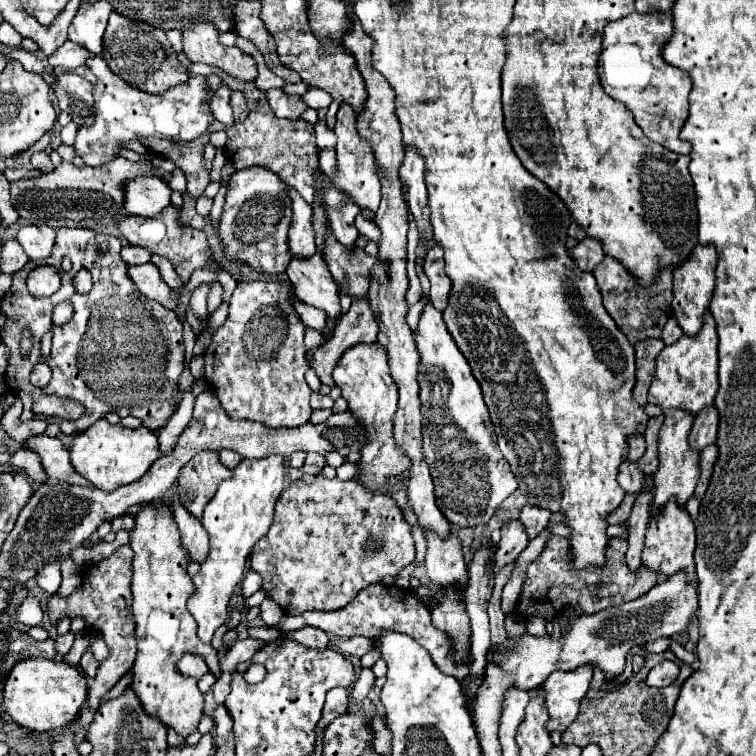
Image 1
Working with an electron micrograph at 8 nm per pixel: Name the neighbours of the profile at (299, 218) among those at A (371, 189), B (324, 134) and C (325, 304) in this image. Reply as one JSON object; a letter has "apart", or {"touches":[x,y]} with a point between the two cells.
{"A":"apart","B":"apart","C":{"touches":[304,258]}}

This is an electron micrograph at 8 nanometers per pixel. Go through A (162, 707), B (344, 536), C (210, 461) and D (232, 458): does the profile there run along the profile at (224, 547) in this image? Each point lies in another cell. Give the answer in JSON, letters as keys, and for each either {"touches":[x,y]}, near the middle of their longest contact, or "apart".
{"A":{"touches":[193,616]},"B":{"touches":[269,528]},"C":{"touches":[214,493]},"D":{"touches":[237,462]}}

